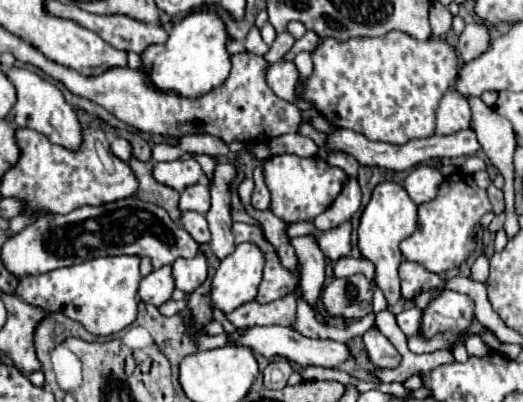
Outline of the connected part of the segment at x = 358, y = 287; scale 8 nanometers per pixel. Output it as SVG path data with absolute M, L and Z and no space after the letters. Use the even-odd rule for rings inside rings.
M364 274L334 278L322 290L322 304L332 318L358 320L372 310L372 284Z

